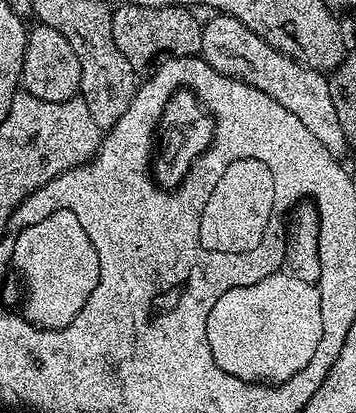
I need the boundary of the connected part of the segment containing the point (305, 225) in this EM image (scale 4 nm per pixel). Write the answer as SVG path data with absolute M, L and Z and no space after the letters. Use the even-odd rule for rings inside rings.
M297 195L297 200L287 204L287 209L281 211L279 217L279 226L281 227L281 256L279 256L279 265L271 268L271 273L262 273L257 275L255 281L246 283L233 283L231 289L222 289L217 291L215 301L211 301L211 309L207 309L207 317L203 317L203 345L207 345L207 357L211 357L211 365L223 373L223 377L231 377L231 381L239 381L239 385L247 385L247 389L280 389L281 385L287 381L295 381L295 376L311 361L315 361L315 353L319 353L319 345L327 341L327 316L325 316L325 226L321 223L321 214L319 214L319 200L317 195ZM271 277L291 277L291 281L303 281L307 289L315 289L315 297L319 297L319 341L315 341L315 349L311 349L311 357L295 369L295 373L287 373L287 377L239 377L239 373L231 373L231 369L223 369L219 365L219 357L215 357L215 349L211 349L211 313L215 313L215 305L227 297L227 293L235 293L235 289L255 289L255 285L263 285L263 281L271 281Z

